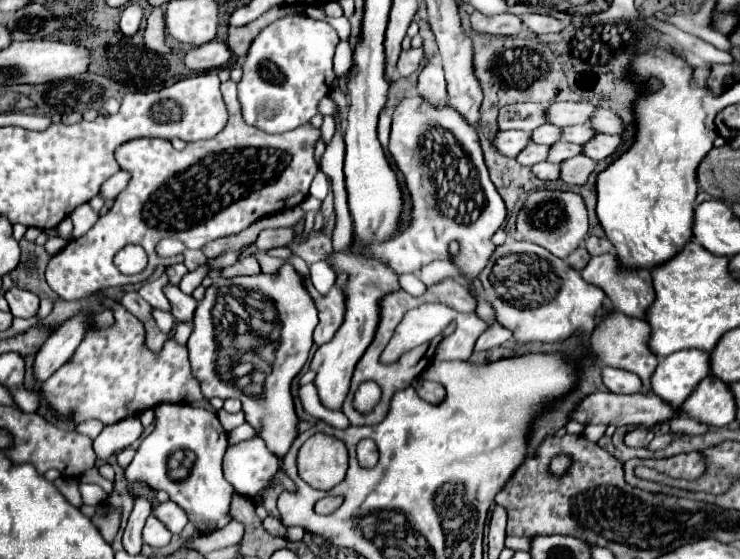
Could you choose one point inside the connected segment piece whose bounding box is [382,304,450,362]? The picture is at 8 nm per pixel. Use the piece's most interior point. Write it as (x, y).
(423, 323)

